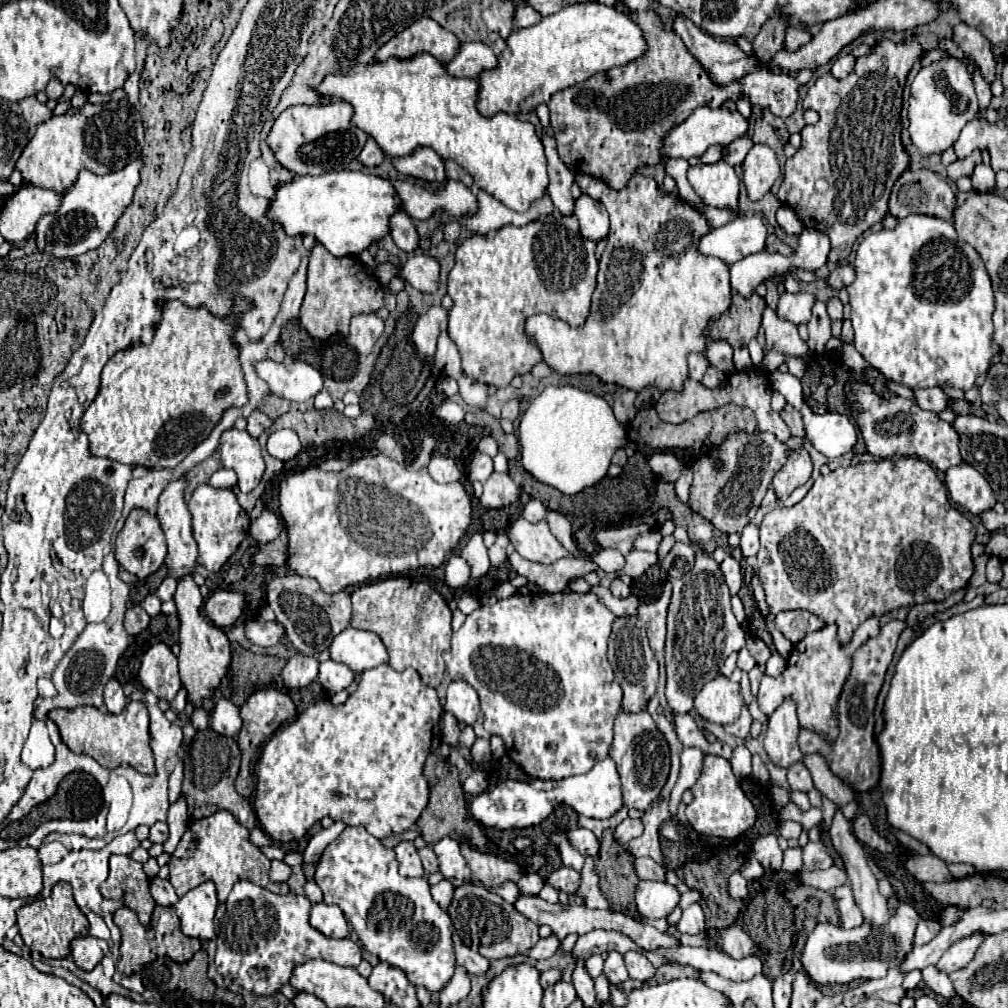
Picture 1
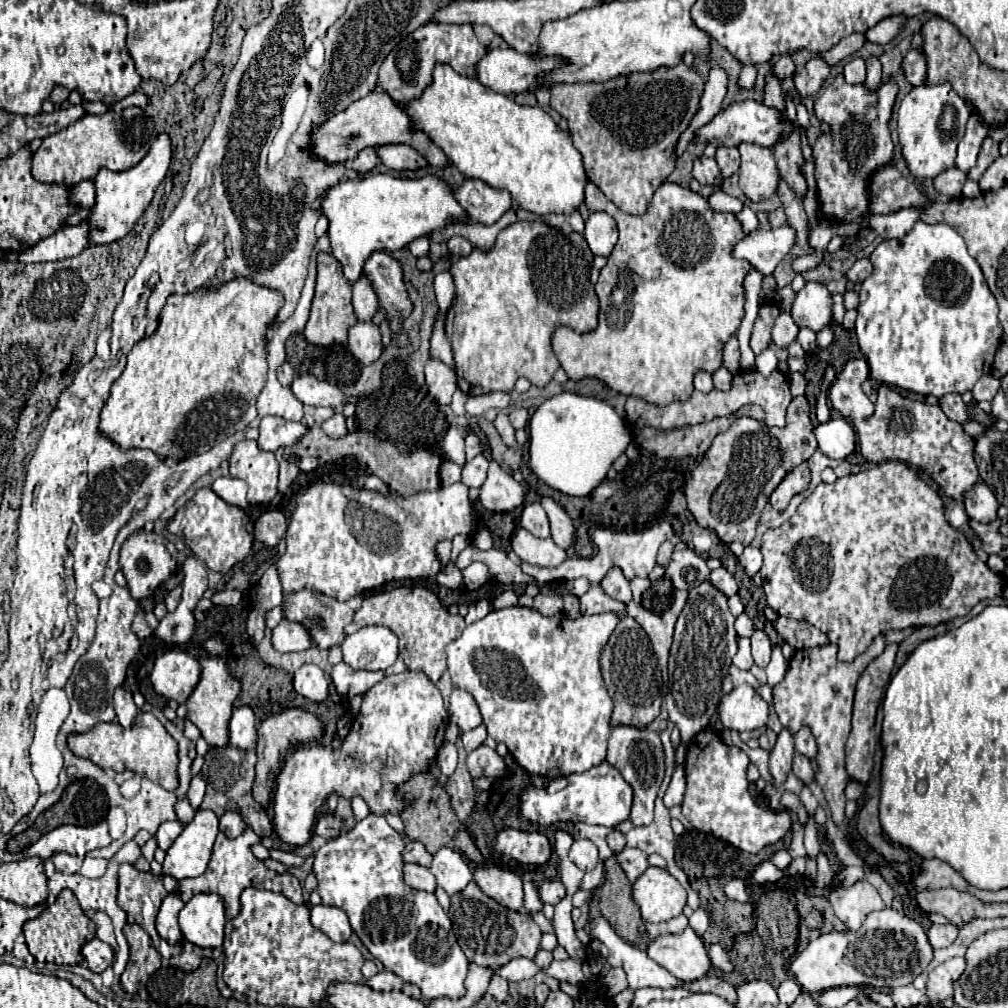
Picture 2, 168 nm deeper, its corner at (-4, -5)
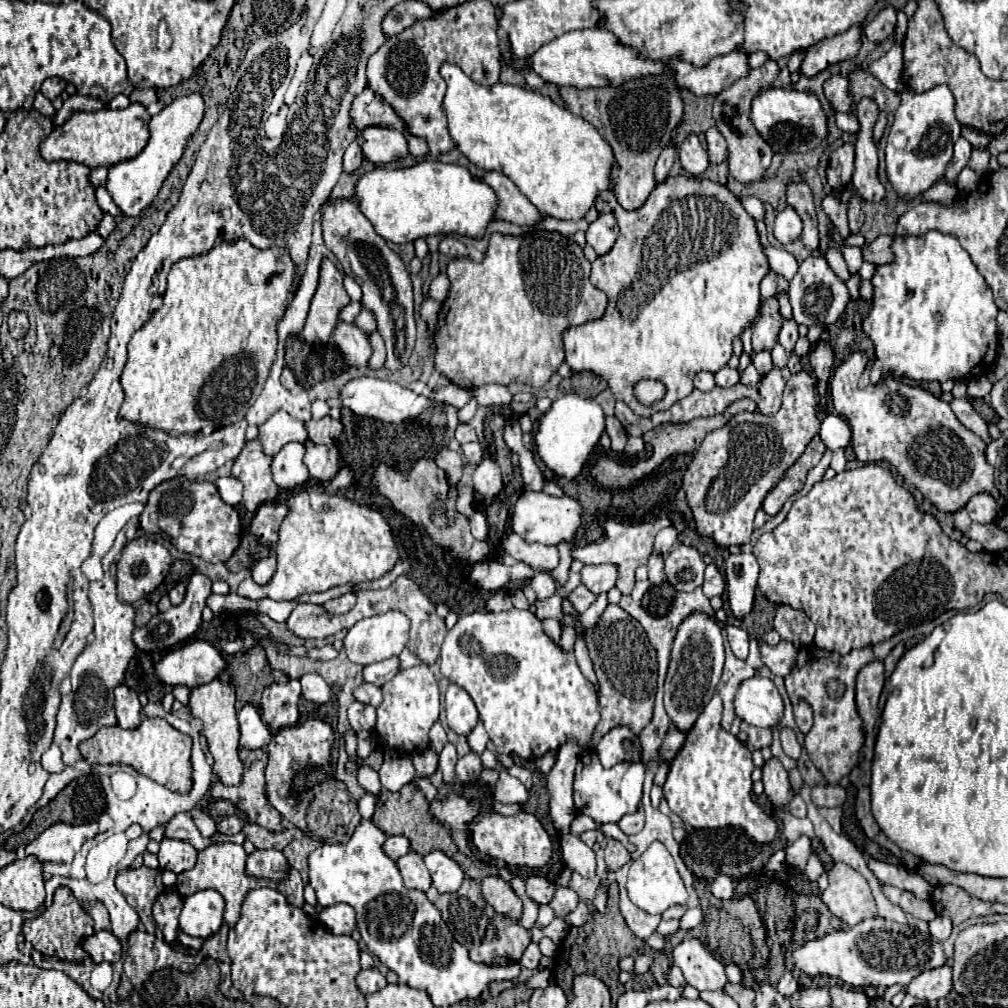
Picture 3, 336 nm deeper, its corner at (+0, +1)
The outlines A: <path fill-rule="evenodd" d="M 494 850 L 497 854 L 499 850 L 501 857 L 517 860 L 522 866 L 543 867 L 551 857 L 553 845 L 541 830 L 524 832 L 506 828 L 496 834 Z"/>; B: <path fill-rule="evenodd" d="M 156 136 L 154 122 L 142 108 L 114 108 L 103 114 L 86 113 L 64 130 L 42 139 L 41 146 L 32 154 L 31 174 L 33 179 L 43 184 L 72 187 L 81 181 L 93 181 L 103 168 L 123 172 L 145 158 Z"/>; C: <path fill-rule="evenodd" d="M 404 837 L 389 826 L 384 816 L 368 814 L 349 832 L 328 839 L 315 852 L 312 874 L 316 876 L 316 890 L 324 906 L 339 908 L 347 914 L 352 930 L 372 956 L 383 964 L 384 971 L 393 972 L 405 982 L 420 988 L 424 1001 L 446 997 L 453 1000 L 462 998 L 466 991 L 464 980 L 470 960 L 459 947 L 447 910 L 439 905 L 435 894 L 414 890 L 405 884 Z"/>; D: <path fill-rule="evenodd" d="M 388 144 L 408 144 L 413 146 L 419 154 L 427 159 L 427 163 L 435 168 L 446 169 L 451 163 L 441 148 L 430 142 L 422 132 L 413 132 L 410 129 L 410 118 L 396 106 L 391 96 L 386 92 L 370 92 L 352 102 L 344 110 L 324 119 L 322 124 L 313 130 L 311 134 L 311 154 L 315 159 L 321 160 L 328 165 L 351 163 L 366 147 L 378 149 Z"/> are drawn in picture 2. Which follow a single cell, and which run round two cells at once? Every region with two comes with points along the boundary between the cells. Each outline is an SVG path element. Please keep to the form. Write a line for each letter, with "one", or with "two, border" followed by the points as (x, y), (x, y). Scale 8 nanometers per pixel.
A: one
B: one
C: one
D: one

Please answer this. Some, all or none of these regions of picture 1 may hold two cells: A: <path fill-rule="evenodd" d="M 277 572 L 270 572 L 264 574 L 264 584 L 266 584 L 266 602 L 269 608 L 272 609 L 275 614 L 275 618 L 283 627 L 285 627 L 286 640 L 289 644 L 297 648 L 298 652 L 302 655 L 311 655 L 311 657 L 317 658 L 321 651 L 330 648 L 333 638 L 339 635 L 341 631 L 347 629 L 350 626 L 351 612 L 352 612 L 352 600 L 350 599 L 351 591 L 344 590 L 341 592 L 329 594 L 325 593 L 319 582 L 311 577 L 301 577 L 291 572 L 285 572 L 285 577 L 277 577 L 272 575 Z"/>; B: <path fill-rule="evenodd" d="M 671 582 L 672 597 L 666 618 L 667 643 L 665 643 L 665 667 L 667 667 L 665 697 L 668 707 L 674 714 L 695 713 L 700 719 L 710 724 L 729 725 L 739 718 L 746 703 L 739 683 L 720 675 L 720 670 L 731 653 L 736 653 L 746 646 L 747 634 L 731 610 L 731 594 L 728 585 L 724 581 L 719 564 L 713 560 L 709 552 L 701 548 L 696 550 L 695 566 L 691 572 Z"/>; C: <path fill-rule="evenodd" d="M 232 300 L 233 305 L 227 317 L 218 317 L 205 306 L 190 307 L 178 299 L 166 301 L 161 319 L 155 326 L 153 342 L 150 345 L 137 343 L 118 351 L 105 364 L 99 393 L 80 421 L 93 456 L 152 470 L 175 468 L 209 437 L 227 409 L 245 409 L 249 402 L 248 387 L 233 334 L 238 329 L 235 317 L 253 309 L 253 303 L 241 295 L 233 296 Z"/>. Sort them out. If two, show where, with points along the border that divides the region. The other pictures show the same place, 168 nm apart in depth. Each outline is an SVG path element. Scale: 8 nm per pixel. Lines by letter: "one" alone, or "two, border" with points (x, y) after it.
A: one
B: two, border (719, 673), (709, 680), (694, 697), (694, 712)
C: one

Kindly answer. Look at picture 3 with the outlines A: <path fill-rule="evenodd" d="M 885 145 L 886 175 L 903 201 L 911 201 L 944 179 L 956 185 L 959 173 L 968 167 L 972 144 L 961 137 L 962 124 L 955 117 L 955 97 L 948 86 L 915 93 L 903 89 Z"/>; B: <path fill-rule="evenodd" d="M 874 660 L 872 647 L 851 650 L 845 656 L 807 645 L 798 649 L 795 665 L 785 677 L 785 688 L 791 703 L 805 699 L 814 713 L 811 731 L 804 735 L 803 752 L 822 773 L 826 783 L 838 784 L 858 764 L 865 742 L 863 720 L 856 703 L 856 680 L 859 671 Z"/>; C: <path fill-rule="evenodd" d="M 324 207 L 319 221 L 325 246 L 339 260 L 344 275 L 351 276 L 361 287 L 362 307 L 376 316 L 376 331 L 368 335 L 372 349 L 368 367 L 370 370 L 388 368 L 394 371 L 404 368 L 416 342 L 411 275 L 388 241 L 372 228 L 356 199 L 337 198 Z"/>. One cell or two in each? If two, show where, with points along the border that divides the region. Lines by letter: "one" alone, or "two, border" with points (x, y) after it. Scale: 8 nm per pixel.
A: two, border (960, 136), (954, 142), (952, 155), (943, 174), (944, 178)
B: one
C: two, border (376, 330), (382, 338), (385, 347), (384, 367)

